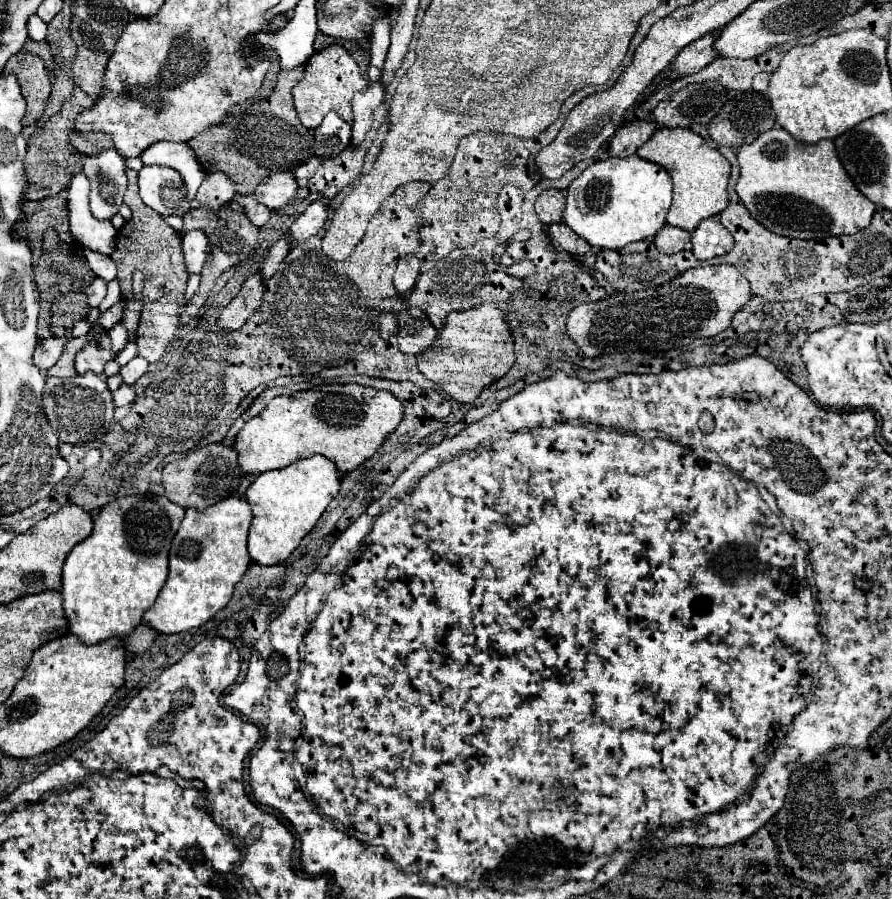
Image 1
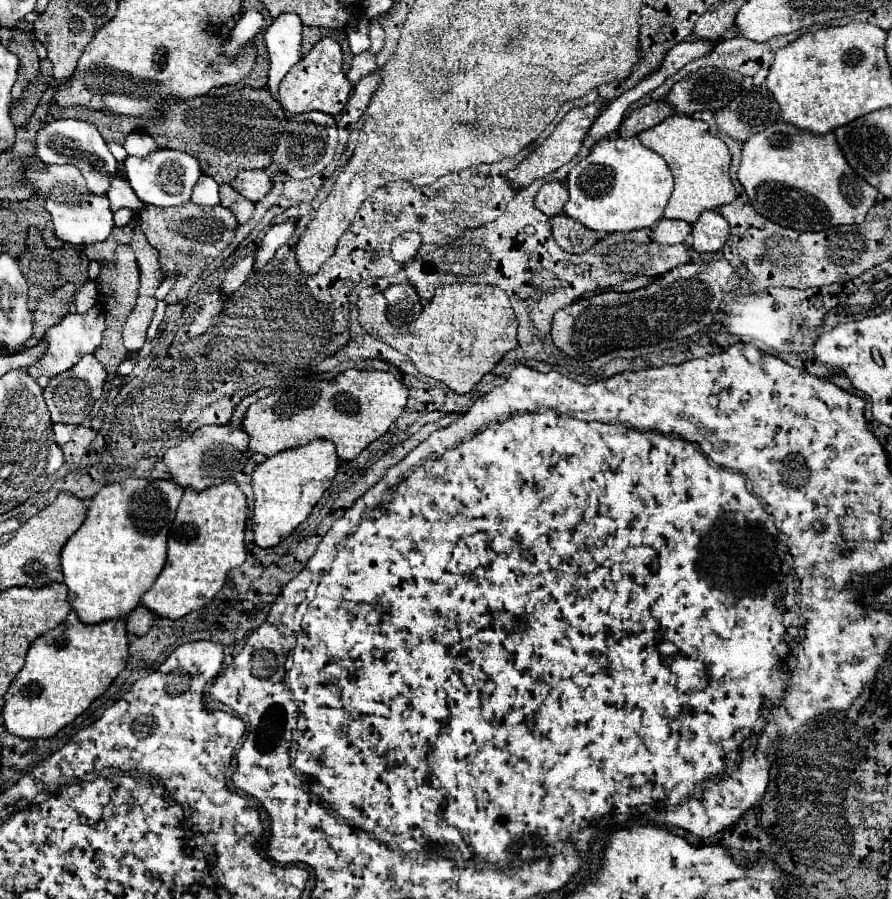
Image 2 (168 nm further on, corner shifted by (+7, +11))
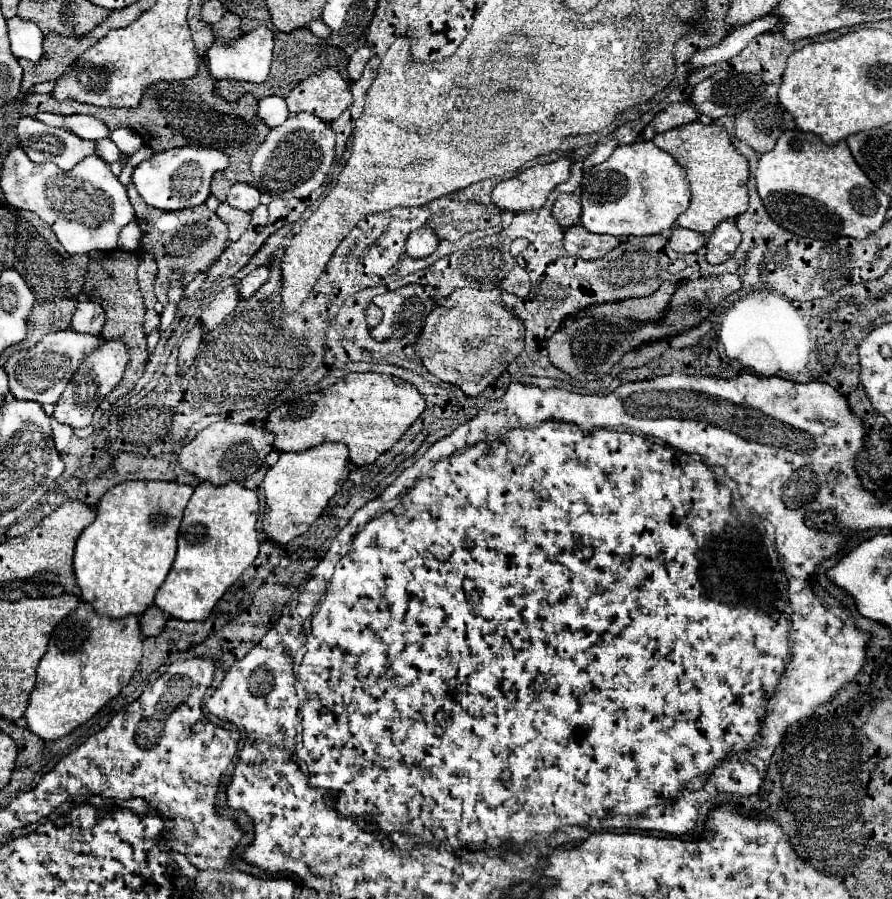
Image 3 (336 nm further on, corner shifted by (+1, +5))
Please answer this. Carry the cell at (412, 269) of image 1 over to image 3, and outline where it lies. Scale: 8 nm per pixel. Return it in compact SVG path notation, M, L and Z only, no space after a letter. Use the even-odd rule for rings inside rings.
M421 228L421 230L415 230L409 234L405 248L407 248L407 254L411 258L425 258L425 256L435 252L437 244L439 244L437 236L431 230Z

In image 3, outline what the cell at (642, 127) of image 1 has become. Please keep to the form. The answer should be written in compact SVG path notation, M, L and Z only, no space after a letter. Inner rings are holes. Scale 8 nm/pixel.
M673 102L669 104L665 110L661 110L653 120L651 124L645 126L643 130L643 138L645 140L651 140L655 134L661 134L661 132L667 132L671 128L677 128L677 126L683 126L687 122L695 122L699 118L699 114L695 112L695 108L689 104L689 102Z

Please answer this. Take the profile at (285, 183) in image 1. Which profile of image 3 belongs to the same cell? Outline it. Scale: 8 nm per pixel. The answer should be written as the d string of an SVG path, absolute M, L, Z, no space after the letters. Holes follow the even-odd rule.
M237 182L231 186L225 202L239 208L239 210L251 212L261 204L261 192L259 192L259 188L251 186L251 184L239 184Z

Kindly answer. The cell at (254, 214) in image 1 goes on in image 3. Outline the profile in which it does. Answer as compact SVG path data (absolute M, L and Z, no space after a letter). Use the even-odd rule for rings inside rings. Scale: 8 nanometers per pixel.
M221 202L215 212L219 214L219 218L223 218L227 222L227 226L229 226L229 240L231 242L239 240L239 236L247 230L247 226L251 222L251 214L249 212L237 210L237 208L229 206L227 202Z

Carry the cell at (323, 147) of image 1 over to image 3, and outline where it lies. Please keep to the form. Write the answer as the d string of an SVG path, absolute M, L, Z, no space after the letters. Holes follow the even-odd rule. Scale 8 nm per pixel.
M301 112L289 116L281 126L273 128L259 150L255 150L251 158L251 170L255 174L253 184L261 192L269 192L279 198L305 198L323 184L333 162L335 132L321 118Z

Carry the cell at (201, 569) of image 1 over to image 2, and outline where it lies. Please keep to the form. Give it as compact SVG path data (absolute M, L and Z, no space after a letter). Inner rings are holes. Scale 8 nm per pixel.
M225 482L201 492L187 488L169 532L165 568L143 594L143 604L157 616L177 620L211 602L223 588L227 572L245 562L245 522L247 498L237 484Z

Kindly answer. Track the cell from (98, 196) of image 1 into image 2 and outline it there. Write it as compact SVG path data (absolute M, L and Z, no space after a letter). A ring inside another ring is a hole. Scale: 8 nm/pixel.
M51 120L35 136L35 154L45 164L73 164L87 180L87 188L93 194L105 194L109 182L117 172L117 164L97 128L83 120Z

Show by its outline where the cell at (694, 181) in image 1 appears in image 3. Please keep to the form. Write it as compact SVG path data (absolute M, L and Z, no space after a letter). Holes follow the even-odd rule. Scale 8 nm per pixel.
M695 120L689 124L677 126L669 132L657 134L653 142L655 146L669 152L679 162L679 166L685 170L687 180L691 184L691 202L687 212L683 212L677 218L679 226L691 228L701 234L711 234L719 222L727 218L735 218L747 210L749 164L747 164L747 158L735 150L723 126L703 124Z

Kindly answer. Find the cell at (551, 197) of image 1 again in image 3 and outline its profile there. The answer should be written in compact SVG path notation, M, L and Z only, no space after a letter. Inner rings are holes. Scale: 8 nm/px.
M559 194L553 204L553 218L563 226L569 228L579 222L581 218L581 200L577 194Z

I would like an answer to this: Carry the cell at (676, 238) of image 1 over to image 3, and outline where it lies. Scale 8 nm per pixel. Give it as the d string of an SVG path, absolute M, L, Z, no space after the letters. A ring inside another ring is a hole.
M673 226L671 236L669 236L669 244L679 254L699 252L705 246L705 234L695 232L695 230L687 230L687 228Z

